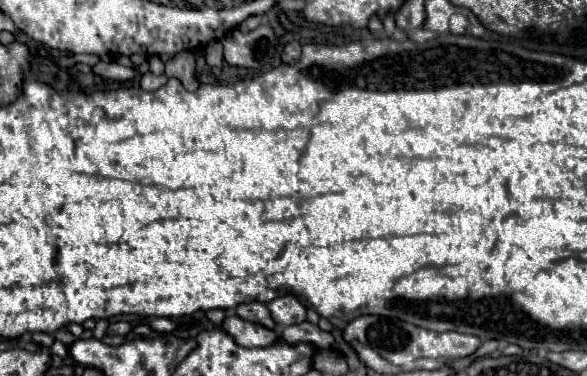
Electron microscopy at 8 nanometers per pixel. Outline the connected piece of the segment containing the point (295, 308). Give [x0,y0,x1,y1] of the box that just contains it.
[268,295,306,327]

